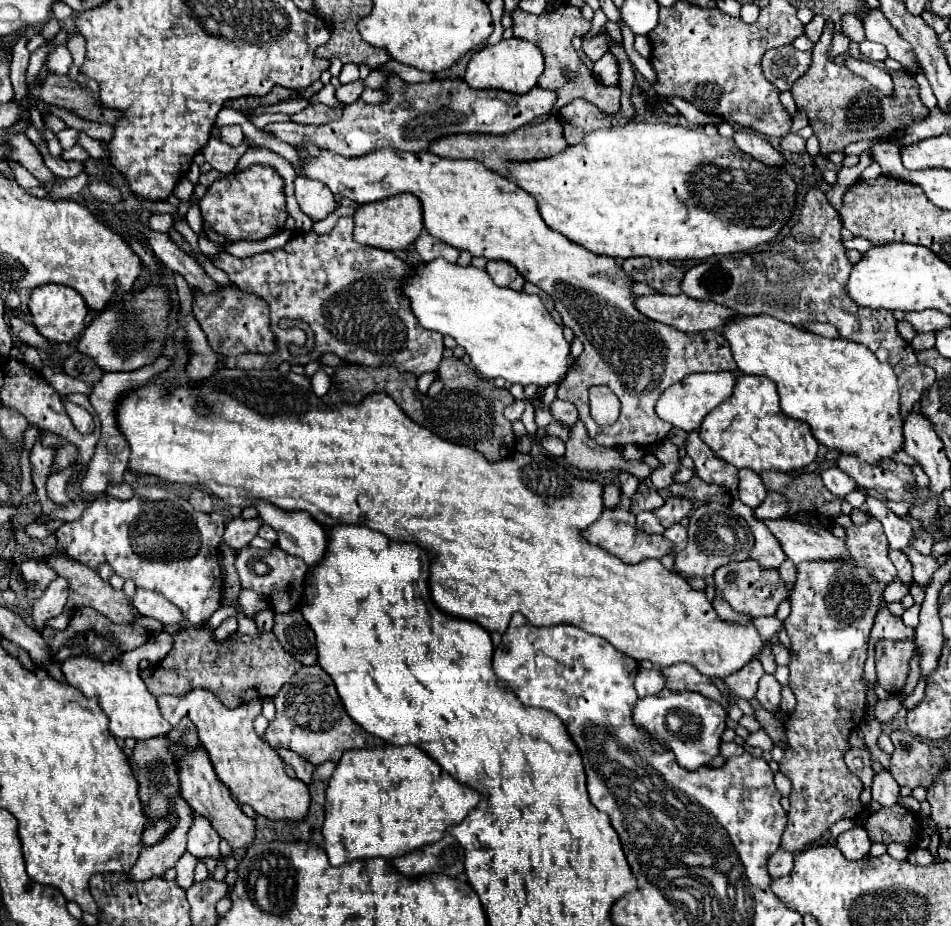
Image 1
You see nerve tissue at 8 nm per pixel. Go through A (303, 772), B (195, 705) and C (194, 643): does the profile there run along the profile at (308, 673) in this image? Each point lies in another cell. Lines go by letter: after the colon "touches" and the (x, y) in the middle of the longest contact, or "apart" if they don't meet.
A: touches (297, 755)
B: touches (268, 744)
C: touches (287, 682)

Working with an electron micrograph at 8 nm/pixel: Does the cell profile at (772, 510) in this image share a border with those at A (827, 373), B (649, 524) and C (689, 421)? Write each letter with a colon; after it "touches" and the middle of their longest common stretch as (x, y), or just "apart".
A: apart
B: apart
C: apart

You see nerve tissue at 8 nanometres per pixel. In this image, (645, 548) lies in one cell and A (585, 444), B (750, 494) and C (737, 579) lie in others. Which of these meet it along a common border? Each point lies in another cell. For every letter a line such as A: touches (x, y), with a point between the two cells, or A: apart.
A: touches (632, 474)
B: apart
C: apart

